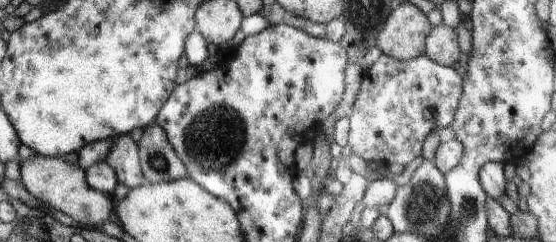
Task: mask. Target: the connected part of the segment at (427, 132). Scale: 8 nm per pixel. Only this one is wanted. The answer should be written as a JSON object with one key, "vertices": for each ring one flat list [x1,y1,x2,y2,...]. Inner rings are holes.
{"vertices":[[381,55,362,76,352,113,348,117,350,132,347,146,367,162,381,161,386,166,400,164,406,167,421,157,423,146,432,134,452,124,460,105,460,94,463,94,462,76,454,68,433,62,424,55,410,61]]}

